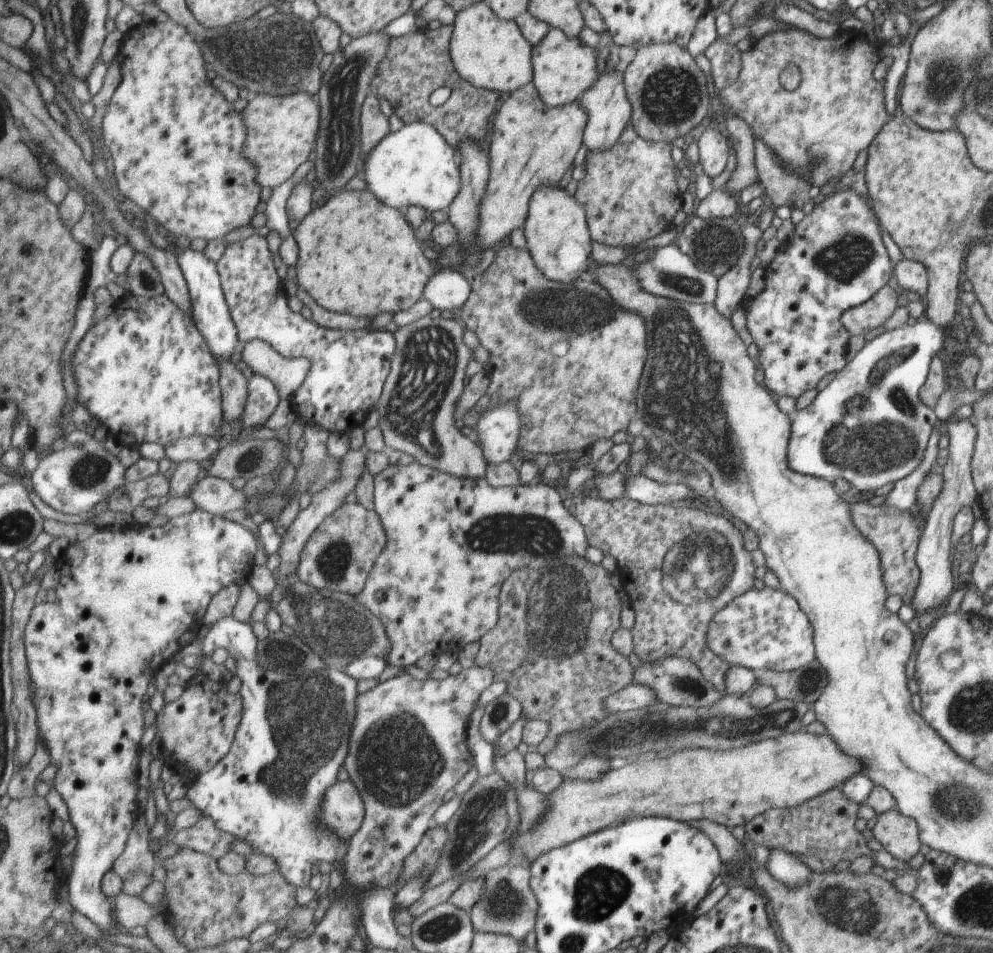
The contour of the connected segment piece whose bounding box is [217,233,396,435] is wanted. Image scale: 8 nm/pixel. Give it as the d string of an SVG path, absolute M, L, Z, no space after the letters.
M255 233L227 246L224 255L217 262L222 287L237 325L239 338L245 343L261 339L290 359L308 358L307 378L291 400L294 411L307 425L318 424L326 428L329 433L338 432L347 435L356 426L363 426L367 415L380 401L392 370L393 357L396 356L396 335L371 327L354 331L323 328L311 319L303 318L300 313L293 312L287 304L288 297L279 294L281 280L273 262L273 255L268 238Z

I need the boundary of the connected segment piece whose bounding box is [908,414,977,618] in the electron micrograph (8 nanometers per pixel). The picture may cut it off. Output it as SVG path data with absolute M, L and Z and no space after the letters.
M950 415L943 421L947 428L947 457L942 466L943 487L924 519L924 530L917 541L915 561L919 567L920 578L915 593L908 605L919 618L931 608L937 608L955 589L951 580L951 564L949 563L950 538L952 537L952 520L961 507L969 507L977 498L976 490L970 475L970 458L976 437L975 427L968 419L958 419Z

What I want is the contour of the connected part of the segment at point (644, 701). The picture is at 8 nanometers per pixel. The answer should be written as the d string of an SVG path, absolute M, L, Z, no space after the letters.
M633 683L617 693L613 693L604 702L609 713L618 713L643 709L654 704L656 696L651 687L641 683Z

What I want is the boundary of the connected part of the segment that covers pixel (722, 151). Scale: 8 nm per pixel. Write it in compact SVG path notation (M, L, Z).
M712 125L699 137L696 142L698 162L705 176L710 179L719 176L727 164L730 142L720 128Z

